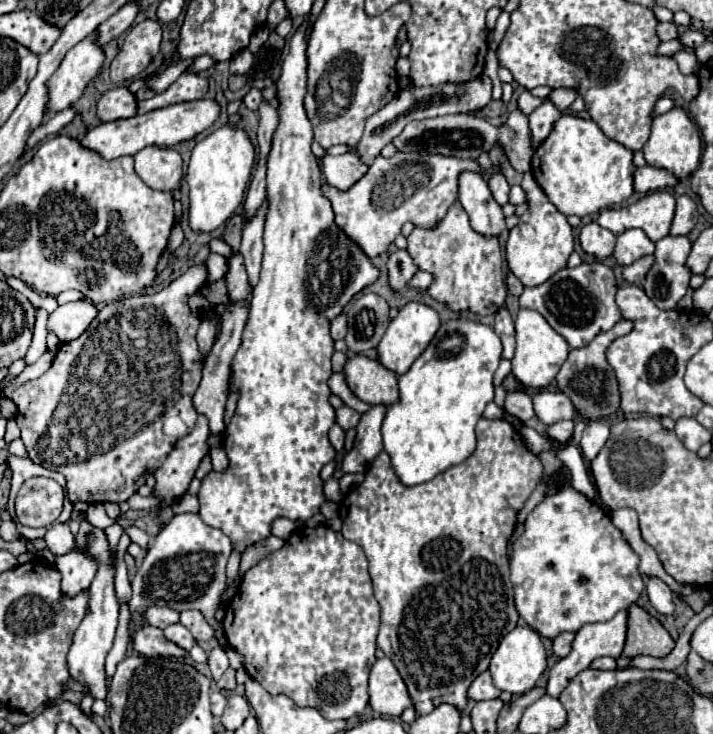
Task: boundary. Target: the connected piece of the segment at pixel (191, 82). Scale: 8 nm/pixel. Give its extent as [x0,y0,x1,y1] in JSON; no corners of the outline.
[139,72,209,114]

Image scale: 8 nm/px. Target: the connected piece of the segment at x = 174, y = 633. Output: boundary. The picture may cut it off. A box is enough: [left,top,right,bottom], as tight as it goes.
[163,624,195,650]

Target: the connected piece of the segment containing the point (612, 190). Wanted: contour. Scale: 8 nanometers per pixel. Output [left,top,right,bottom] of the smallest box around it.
[531,114,633,216]

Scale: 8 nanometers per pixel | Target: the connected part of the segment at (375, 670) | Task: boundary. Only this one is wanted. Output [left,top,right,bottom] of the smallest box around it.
[369,656,411,716]

